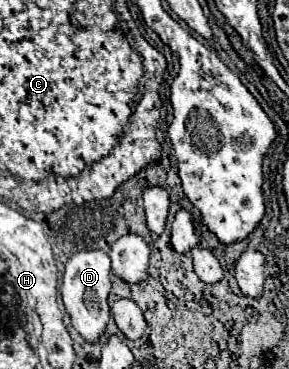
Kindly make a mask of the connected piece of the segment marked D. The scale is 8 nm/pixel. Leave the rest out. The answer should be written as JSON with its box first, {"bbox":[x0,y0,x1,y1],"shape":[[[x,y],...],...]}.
{"bbox":[60,249,110,343],"shape":[[[100,249],[74,253],[66,263],[60,293],[62,293],[64,307],[70,313],[72,327],[80,333],[80,337],[84,337],[84,341],[96,343],[102,337],[102,333],[106,331],[106,325],[110,319],[110,307],[108,307],[110,257]]]}

